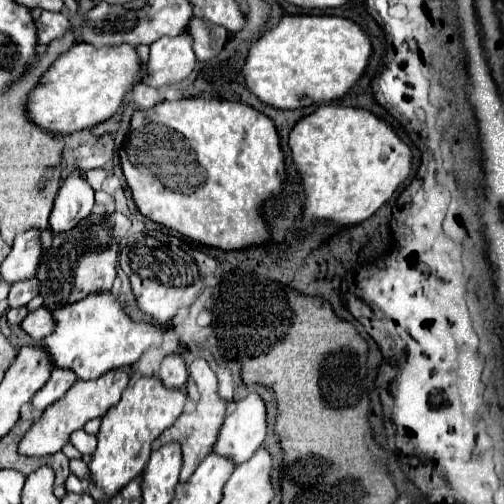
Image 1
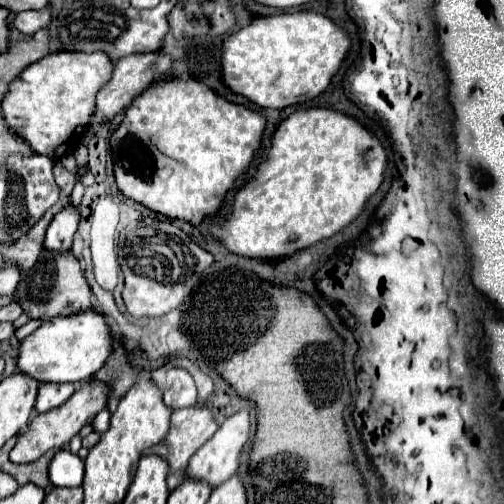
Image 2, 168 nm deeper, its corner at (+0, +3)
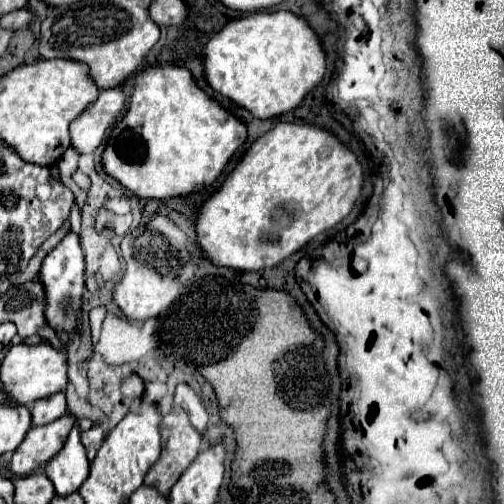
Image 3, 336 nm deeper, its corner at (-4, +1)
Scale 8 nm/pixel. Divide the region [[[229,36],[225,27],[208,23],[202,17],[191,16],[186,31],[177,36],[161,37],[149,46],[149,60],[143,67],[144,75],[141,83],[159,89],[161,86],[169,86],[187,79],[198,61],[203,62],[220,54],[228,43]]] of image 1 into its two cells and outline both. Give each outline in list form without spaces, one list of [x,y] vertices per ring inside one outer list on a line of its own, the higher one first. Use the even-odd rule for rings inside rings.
[[[195,15],[191,16],[187,23],[186,31],[192,41],[193,53],[197,62],[212,59],[220,54],[230,36],[225,27],[208,23],[202,17]]]
[[[187,31],[154,40],[148,59],[141,83],[154,89],[187,79],[197,63]]]

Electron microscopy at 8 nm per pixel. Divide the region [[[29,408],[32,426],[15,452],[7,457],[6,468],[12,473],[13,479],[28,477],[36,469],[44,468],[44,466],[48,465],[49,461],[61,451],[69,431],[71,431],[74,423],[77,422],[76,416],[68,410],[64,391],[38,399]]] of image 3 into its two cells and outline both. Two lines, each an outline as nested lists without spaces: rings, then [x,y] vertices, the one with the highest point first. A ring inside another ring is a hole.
[[[64,391],[38,399],[29,408],[32,426],[47,425],[47,423],[51,423],[69,412]]]
[[[67,412],[63,417],[47,423],[44,426],[31,426],[23,442],[19,444],[19,447],[7,457],[6,468],[12,473],[13,479],[25,478],[32,475],[38,468],[44,468],[49,464],[51,459],[55,458],[55,455],[61,451],[69,431],[77,422],[76,416],[72,412]]]

